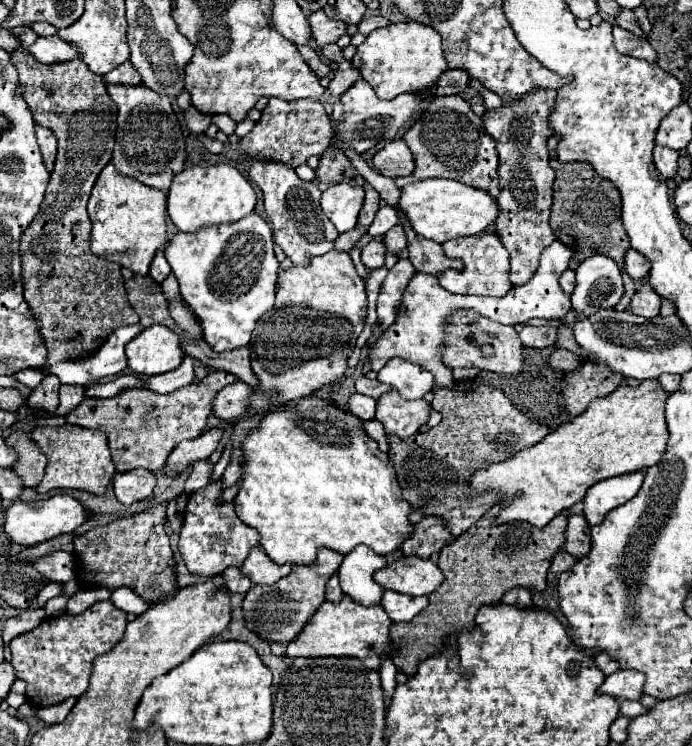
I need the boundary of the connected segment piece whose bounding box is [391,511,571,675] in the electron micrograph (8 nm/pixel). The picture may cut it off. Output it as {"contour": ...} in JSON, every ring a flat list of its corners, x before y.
{"contour":[[569,511,559,513,543,529,537,529,525,521,471,527,471,531,465,531,453,543,445,545,437,561,445,579,439,585,439,589,429,595,429,607,409,623,391,625,391,639,399,647,399,651,391,657,397,669,401,669,407,675,413,675,421,661,443,649,445,639,449,635,473,631,477,611,485,605,501,603,501,597,507,591,515,587,545,591,551,559,559,549,563,549,565,543,563,531,569,521,569,515]]}

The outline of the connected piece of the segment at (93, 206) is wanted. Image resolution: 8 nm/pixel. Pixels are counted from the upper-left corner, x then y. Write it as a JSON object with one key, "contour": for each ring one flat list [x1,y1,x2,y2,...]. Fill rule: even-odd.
{"contour":[[111,163,105,165,93,185,89,197,89,217,93,223,91,251,105,261,131,269,137,275,149,273,155,253,167,243,165,193,117,173]]}

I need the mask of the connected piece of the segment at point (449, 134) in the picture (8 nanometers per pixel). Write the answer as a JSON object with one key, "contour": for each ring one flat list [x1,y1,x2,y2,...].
{"contour":[[459,95,435,97,403,139,415,157,415,171,409,177,397,177,397,187,427,177,445,177,473,185,475,189,485,189,493,199,499,195,495,141,483,129,477,129,477,115]]}

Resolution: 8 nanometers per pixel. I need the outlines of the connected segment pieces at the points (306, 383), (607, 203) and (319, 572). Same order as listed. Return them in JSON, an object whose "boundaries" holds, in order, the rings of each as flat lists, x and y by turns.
{"boundaries":[[[329,251,327,255,313,257,307,267,291,267,289,271,281,271,277,279,275,309,265,313,257,321,257,327,253,329,253,337,249,341,251,367,259,377,261,391,253,393,253,397,249,399,249,411,243,417,263,409,271,409,273,403,285,403,307,397,313,391,339,381,347,371,347,359,351,357,355,341,365,327,365,319,367,319,365,281,357,275,357,269,349,253]],[[549,161,555,171,553,185,553,207,551,207,551,229,555,237,565,243,571,251,585,247,601,247,603,253,623,269,623,257,629,249,629,237,621,225,621,197,619,191,605,179,601,179,589,163,559,163]],[[321,549,313,565,295,565,293,571,275,585,253,585,243,601,243,623,257,637,269,643,291,643,309,623,317,607,325,601,325,585,339,569,343,555,331,549]]]}

